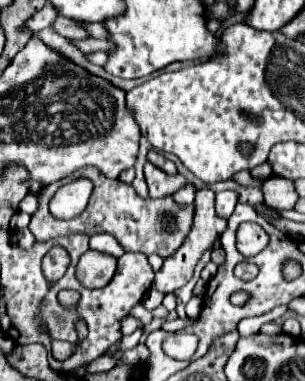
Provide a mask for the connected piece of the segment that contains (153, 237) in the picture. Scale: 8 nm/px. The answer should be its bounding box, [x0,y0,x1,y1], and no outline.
[30,166,194,258]

